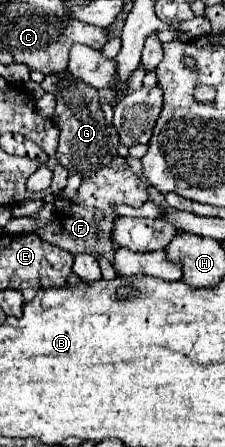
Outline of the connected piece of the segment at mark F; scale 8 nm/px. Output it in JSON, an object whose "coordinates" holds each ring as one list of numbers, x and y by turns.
{"coordinates":[[116,157,108,167,98,169,92,177,84,177,70,205,64,211,62,209,56,211,56,221,44,229,36,229,36,235,52,245,58,245,60,249,70,251,72,255,90,253,90,255,96,255,96,259,106,257,112,263,112,257,120,247,112,241,112,227,118,217,114,207,116,205,142,207,148,199,146,189,148,189,146,181,128,167,126,159]]}

